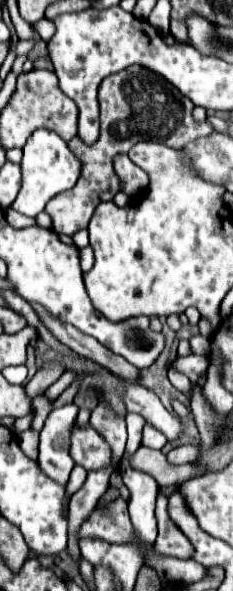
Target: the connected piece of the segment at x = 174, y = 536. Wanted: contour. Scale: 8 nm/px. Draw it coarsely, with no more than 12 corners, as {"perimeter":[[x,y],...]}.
{"perimeter":[[168,498],[156,500],[154,549],[170,557],[192,557],[192,543],[172,523]]}

